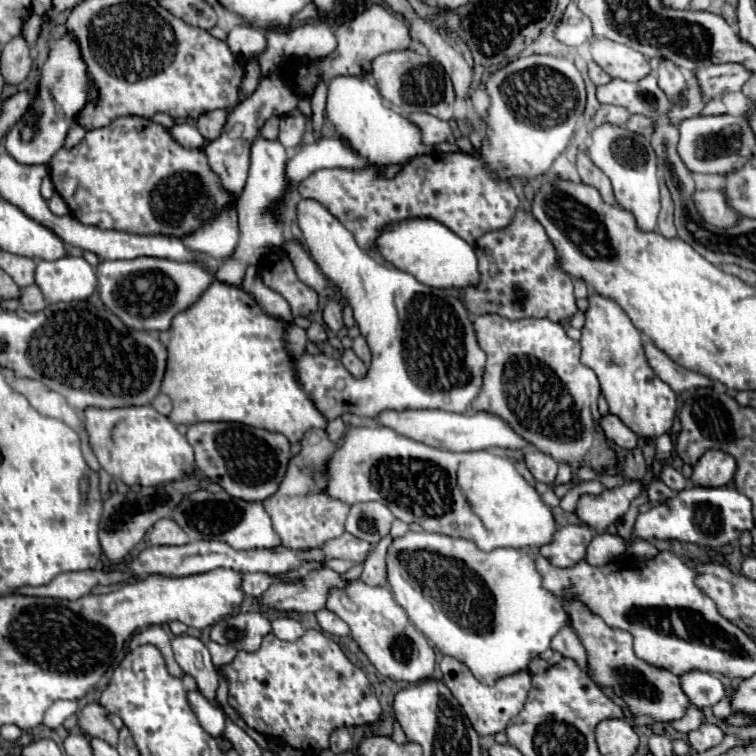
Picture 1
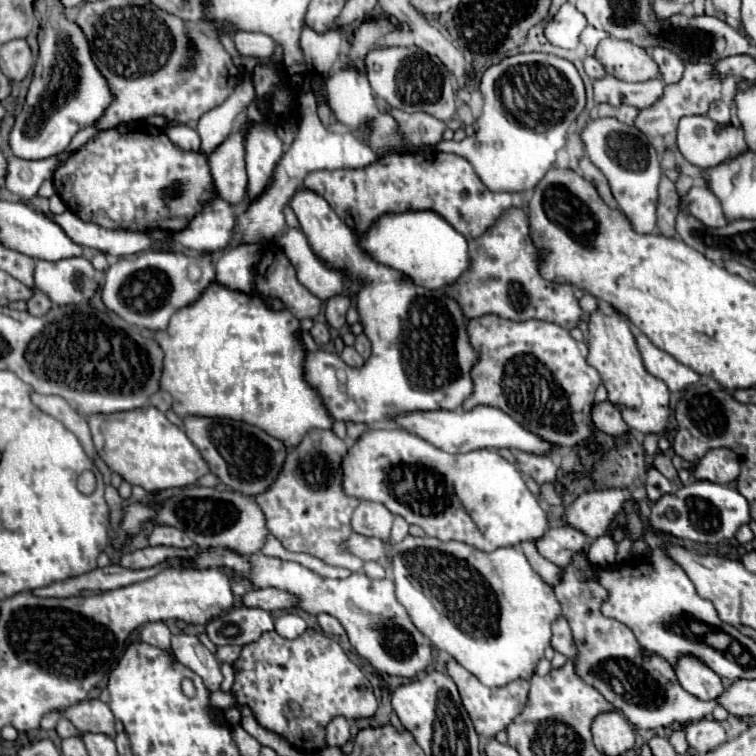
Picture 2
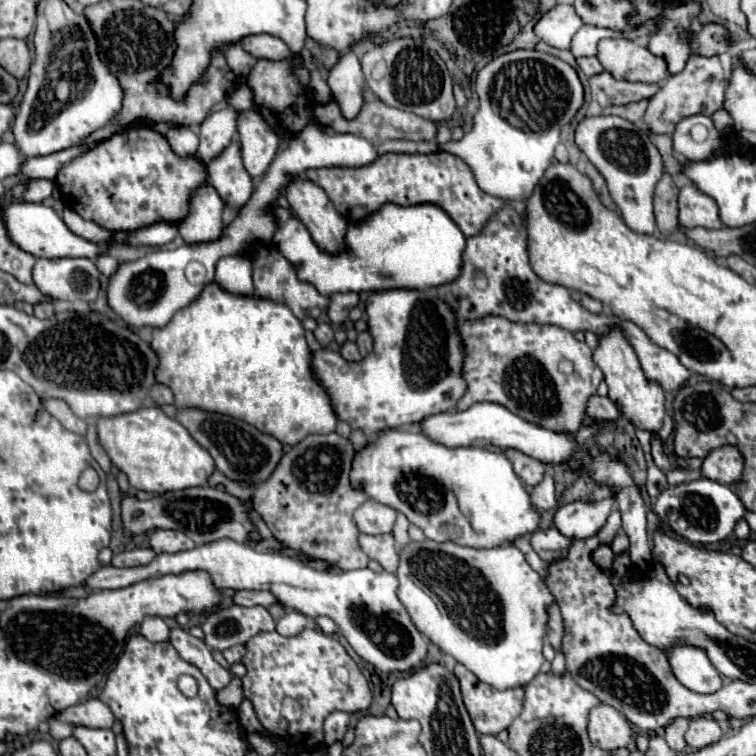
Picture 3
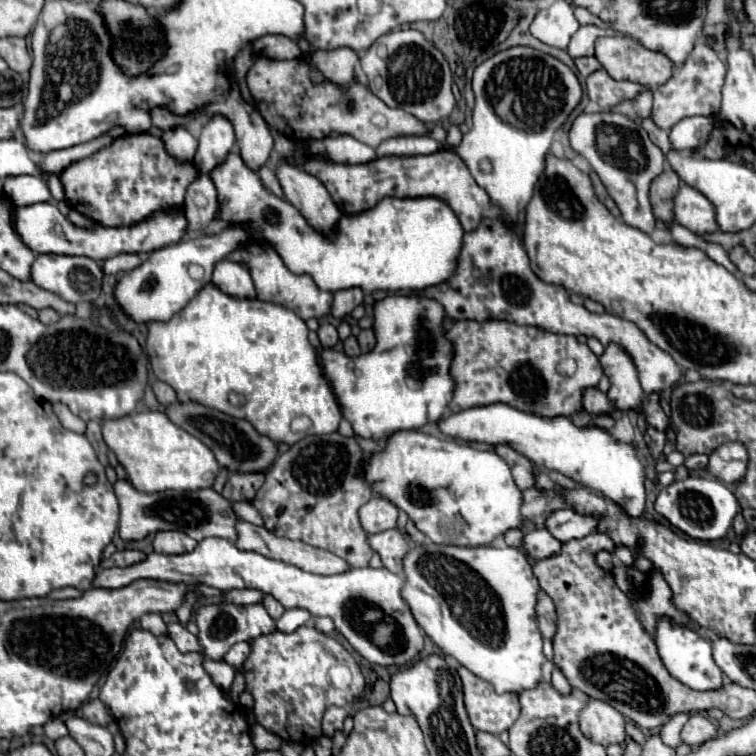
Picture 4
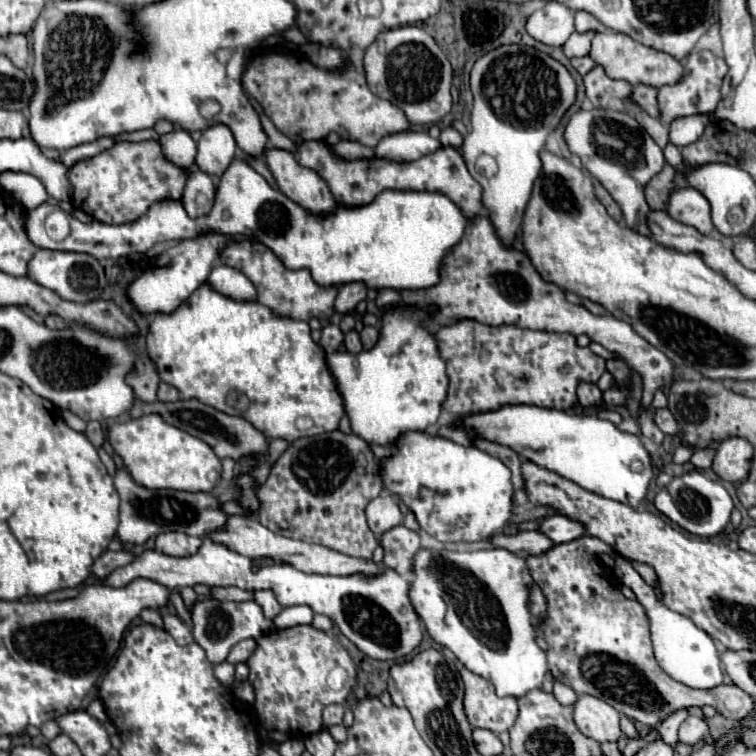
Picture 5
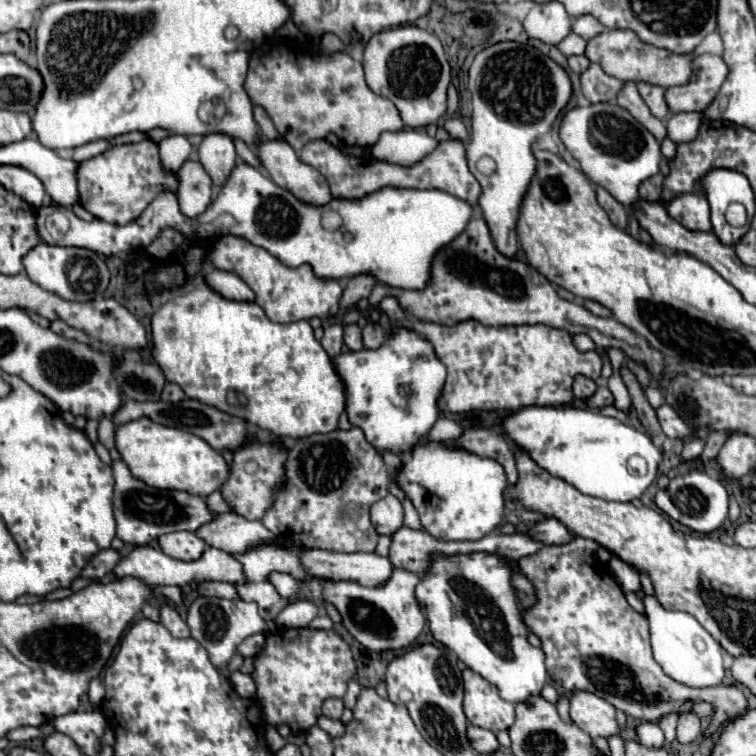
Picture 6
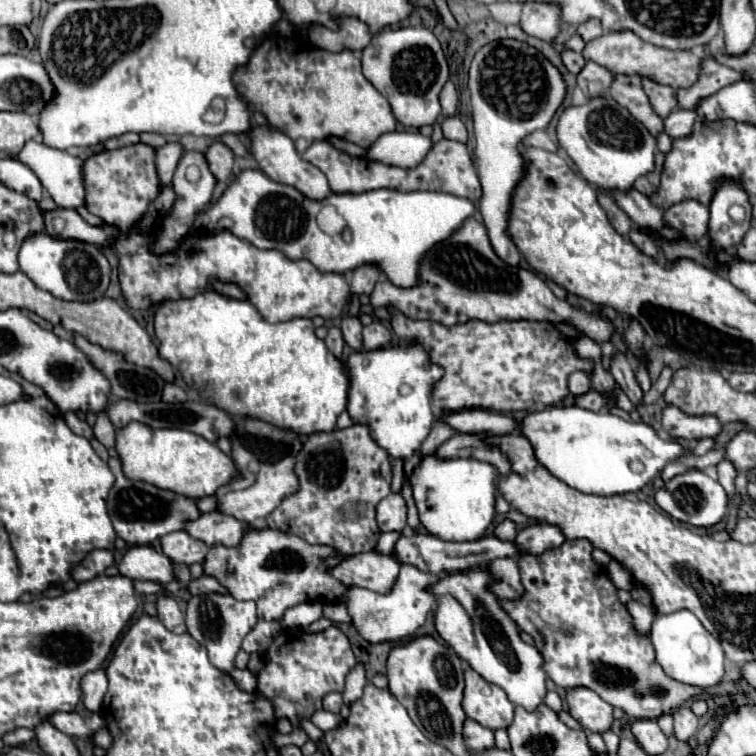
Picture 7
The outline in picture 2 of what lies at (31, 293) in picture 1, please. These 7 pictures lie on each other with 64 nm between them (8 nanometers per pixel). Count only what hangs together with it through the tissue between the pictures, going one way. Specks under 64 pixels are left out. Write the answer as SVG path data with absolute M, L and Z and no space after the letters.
M36 290L34 298L28 300L28 312L34 316L44 316L50 310L50 306L52 306L50 298L46 294L42 294L40 290Z

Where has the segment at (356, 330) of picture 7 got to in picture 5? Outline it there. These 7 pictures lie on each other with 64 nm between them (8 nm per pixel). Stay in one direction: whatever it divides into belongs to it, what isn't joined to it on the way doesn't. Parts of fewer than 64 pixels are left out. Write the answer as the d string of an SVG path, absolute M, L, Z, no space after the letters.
M350 330L350 332L346 334L346 338L344 338L344 346L346 346L346 350L348 350L348 352L352 352L352 354L358 354L358 352L362 350L360 334L358 334L356 330Z

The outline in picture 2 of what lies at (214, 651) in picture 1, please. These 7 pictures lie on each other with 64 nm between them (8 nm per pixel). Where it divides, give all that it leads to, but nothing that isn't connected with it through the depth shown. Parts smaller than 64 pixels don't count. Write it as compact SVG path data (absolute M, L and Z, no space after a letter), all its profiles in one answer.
M222 646L222 648L218 648L218 652L216 652L216 658L220 660L220 662L230 662L230 664L234 664L238 658L240 658L240 646Z

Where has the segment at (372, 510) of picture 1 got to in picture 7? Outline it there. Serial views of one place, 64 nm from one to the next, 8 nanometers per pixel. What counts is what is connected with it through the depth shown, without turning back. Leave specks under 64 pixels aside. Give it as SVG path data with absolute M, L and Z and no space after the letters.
M392 492L386 496L378 508L376 508L376 520L382 532L394 532L394 530L404 530L406 528L406 516L408 508L406 502L400 494Z

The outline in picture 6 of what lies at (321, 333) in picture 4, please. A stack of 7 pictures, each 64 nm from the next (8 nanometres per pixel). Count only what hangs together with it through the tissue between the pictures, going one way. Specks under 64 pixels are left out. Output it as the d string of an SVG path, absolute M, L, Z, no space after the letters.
M332 324L324 330L324 338L322 338L322 346L326 348L326 352L336 358L342 350L342 326L340 324Z

